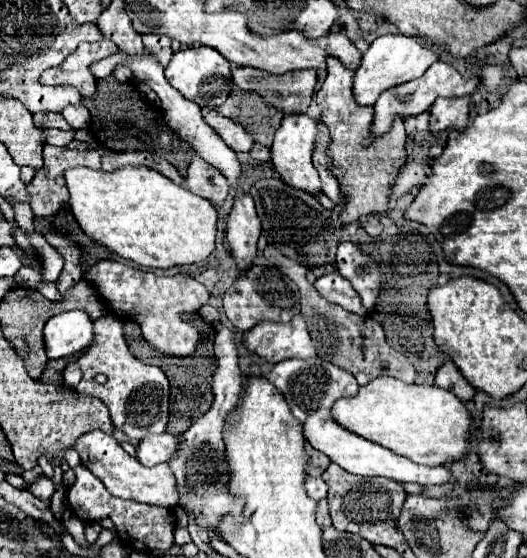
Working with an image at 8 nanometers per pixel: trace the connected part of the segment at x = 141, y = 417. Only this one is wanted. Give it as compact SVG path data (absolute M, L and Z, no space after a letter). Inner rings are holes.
M102 316L96 320L94 328L94 344L88 352L78 360L82 370L82 380L76 386L80 394L100 398L112 416L112 422L118 430L122 430L130 440L142 440L150 434L166 432L168 418L170 418L170 382L166 374L158 366L148 366L134 358L126 346L122 320L116 316ZM94 374L106 374L108 382L98 384L94 382Z

